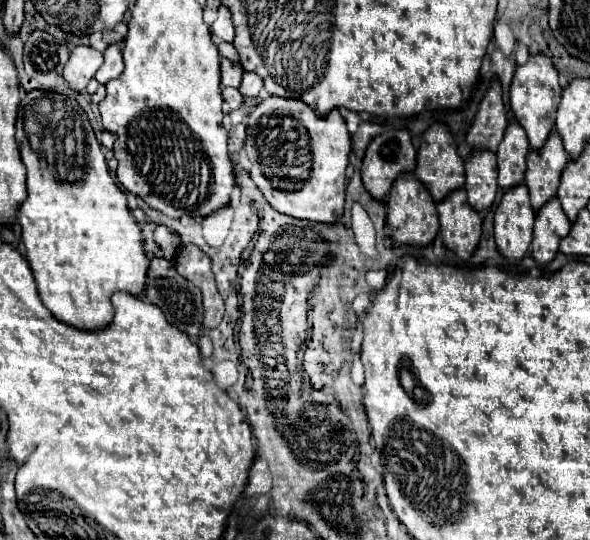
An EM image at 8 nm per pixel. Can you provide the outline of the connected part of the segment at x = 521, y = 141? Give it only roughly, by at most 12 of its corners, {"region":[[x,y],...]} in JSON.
{"region":[[511,122],[497,148],[499,186],[523,182],[529,140]]}

